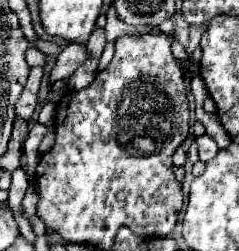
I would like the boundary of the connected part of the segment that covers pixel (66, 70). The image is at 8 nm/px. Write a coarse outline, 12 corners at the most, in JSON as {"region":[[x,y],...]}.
{"region":[[66,44],[52,68],[52,82],[70,78],[90,54],[86,46]]}

